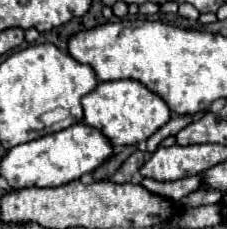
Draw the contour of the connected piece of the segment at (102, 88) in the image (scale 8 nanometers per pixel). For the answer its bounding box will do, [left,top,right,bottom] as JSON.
[81,80,171,146]

